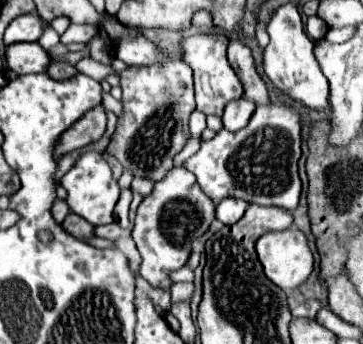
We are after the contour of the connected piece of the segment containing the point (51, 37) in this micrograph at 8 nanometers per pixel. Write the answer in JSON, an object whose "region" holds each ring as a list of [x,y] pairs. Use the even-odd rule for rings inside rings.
{"region":[[[48,26],[48,28],[44,30],[44,34],[42,34],[42,38],[40,38],[38,42],[44,46],[44,50],[48,50],[48,52],[50,52],[50,50],[60,42],[60,36],[52,30],[52,26]]]}

